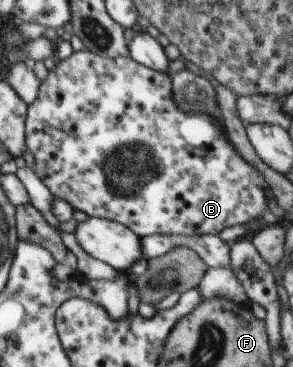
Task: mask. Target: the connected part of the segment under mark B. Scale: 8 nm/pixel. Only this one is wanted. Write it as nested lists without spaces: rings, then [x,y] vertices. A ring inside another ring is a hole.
[[[87,49],[74,51],[73,54],[65,60],[61,60],[56,66],[55,69],[49,71],[49,75],[47,75],[47,79],[40,83],[40,90],[37,96],[37,99],[31,104],[28,105],[28,112],[26,115],[26,149],[33,154],[35,165],[36,165],[36,174],[39,176],[39,179],[43,181],[45,187],[51,191],[55,198],[61,198],[65,201],[68,201],[73,209],[79,209],[79,211],[83,211],[89,217],[94,218],[105,218],[114,222],[122,223],[125,227],[128,227],[133,233],[136,233],[140,238],[143,236],[150,235],[207,235],[207,234],[215,234],[219,235],[226,228],[230,228],[238,225],[246,225],[249,224],[252,220],[257,220],[260,216],[262,217],[265,211],[267,211],[267,195],[264,195],[264,192],[267,191],[268,181],[265,179],[264,174],[260,172],[254,165],[247,163],[245,159],[239,155],[239,152],[236,150],[236,147],[230,142],[230,139],[226,135],[226,131],[224,130],[223,123],[220,124],[220,121],[211,114],[207,112],[194,112],[190,111],[189,113],[185,113],[174,100],[173,97],[173,88],[172,88],[172,79],[167,72],[160,72],[150,67],[145,67],[140,63],[137,63],[131,56],[125,57],[116,57],[116,58],[108,58],[101,57],[100,55],[95,55],[92,51]]]

